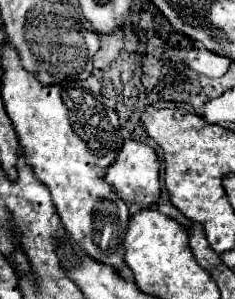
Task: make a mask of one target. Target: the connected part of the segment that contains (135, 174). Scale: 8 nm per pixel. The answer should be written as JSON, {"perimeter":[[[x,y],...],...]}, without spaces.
{"perimeter":[[[128,139],[128,141],[124,141],[124,147],[122,147],[116,163],[108,169],[106,181],[108,181],[108,185],[112,185],[116,195],[120,195],[120,199],[128,205],[130,215],[134,215],[142,209],[156,205],[156,201],[160,197],[158,171],[160,171],[160,165],[158,165],[156,153],[148,145],[144,145],[136,139]]]}

